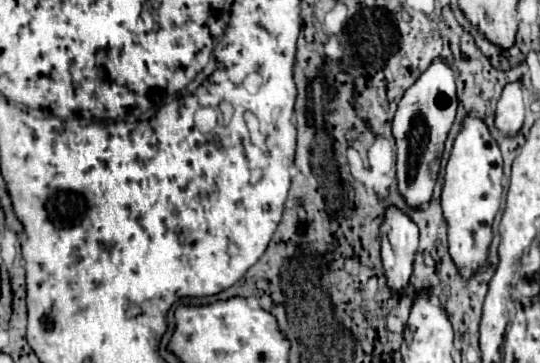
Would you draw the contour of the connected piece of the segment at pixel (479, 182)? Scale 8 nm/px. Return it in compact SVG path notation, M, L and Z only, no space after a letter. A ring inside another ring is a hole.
M467 116L463 122L463 130L455 138L445 184L441 194L441 208L447 220L447 236L449 236L449 254L457 266L461 276L473 276L479 268L487 264L489 246L493 238L493 218L499 212L501 202L501 176L503 176L503 158L497 142L491 138L487 126L477 116Z

